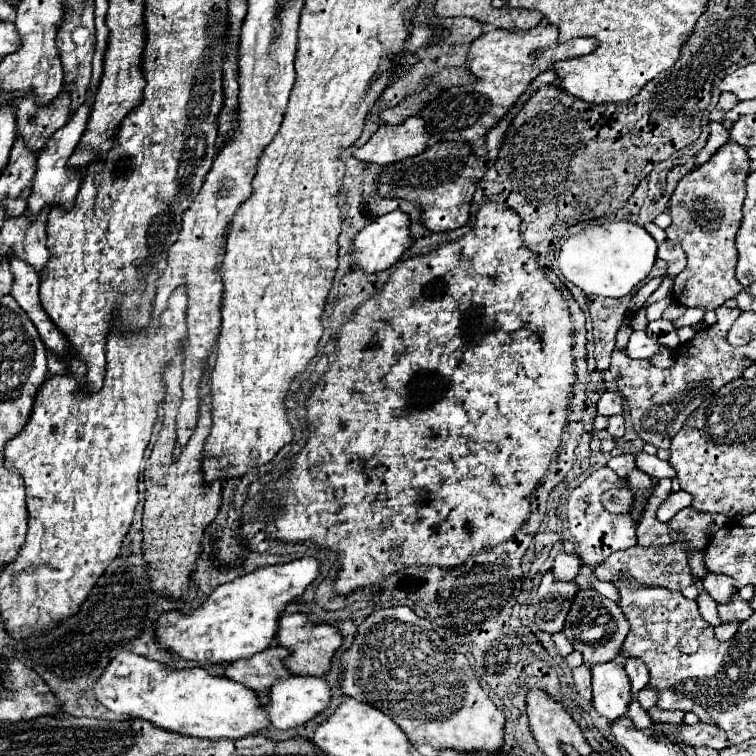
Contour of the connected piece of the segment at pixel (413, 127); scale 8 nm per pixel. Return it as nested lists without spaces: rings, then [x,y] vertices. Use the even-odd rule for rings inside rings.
[[[414,116],[398,126],[382,126],[362,148],[354,150],[356,158],[374,164],[392,164],[406,158],[414,158],[428,148],[430,134],[426,132],[424,120]]]

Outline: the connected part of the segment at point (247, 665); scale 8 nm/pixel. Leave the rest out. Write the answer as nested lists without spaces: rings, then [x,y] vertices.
[[[272,646],[266,648],[260,654],[254,654],[252,658],[238,660],[234,664],[228,664],[224,674],[230,676],[234,682],[240,682],[252,690],[256,690],[258,698],[268,704],[268,694],[274,682],[284,680],[292,676],[292,672],[284,666],[282,658],[288,658],[292,652],[284,646]]]

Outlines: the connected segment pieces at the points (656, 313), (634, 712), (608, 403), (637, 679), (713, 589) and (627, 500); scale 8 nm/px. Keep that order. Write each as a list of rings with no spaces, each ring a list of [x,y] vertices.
[[[664,298],[664,300],[648,306],[648,320],[650,320],[650,322],[652,322],[652,320],[658,320],[658,318],[662,316],[662,312],[664,312],[670,304],[672,304],[672,300],[670,300],[670,298]]]
[[[636,698],[632,700],[632,704],[628,708],[628,718],[634,722],[634,726],[638,726],[638,730],[646,730],[646,728],[654,726],[652,718],[648,716],[648,710],[644,710]]]
[[[604,392],[602,398],[598,400],[598,414],[602,416],[614,416],[614,414],[622,414],[624,412],[624,402],[622,396],[616,392]]]
[[[626,658],[624,668],[626,668],[626,672],[630,676],[630,682],[632,682],[632,696],[636,696],[650,680],[648,668],[640,658]]]
[[[708,574],[704,578],[704,588],[718,604],[726,604],[734,594],[734,584],[724,574]]]
[[[614,488],[608,490],[606,494],[602,494],[602,504],[606,506],[606,510],[618,514],[618,512],[626,512],[632,504],[632,492],[626,488]]]

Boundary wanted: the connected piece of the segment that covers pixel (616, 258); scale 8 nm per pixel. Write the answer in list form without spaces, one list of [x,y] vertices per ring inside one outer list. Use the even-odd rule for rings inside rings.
[[[622,220],[586,226],[580,234],[562,242],[558,262],[566,280],[578,286],[584,294],[622,298],[650,274],[656,262],[656,250],[656,240],[644,228]]]

